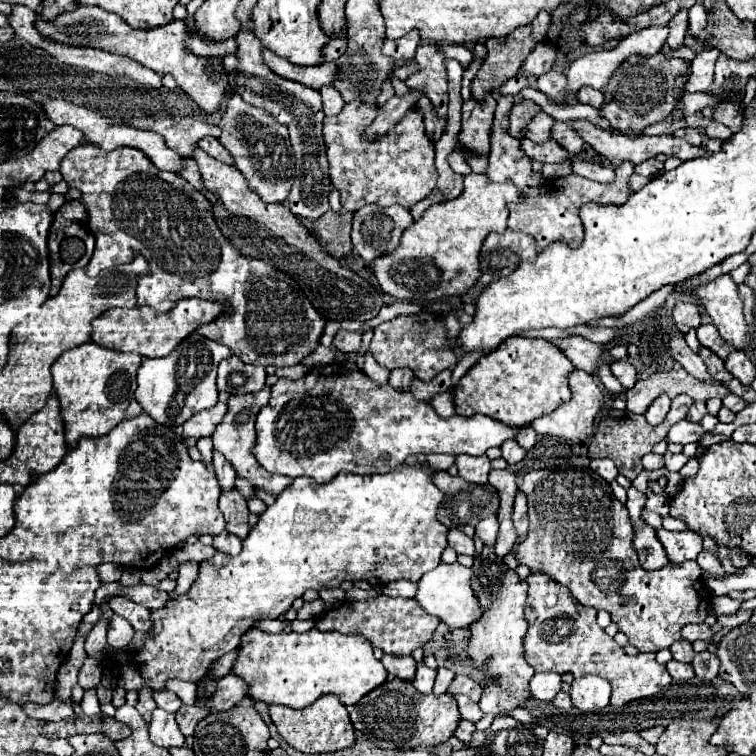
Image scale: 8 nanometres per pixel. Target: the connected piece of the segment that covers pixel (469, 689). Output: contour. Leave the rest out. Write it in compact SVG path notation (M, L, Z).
M456 675L454 681L448 687L448 693L452 693L452 695L464 693L464 695L472 697L472 701L478 701L480 695L482 695L482 687L476 681L472 681L472 679L464 677L464 675Z

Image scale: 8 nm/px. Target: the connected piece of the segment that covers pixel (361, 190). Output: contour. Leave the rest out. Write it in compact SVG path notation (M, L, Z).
M346 103L338 115L324 117L322 137L330 163L330 181L340 191L342 207L350 213L368 203L382 207L398 203L410 209L436 187L438 173L434 167L434 145L426 137L422 113L410 109L388 135L378 137L376 141L364 139L364 131L372 125L376 115L378 107L368 107L368 103Z

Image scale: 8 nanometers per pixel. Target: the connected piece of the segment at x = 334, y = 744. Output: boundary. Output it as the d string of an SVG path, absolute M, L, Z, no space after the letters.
M322 695L318 701L314 701L306 709L290 709L284 705L270 705L270 717L280 733L280 737L296 751L302 753L330 753L340 751L346 747L352 747L354 727L348 717L348 709L338 701L336 695Z

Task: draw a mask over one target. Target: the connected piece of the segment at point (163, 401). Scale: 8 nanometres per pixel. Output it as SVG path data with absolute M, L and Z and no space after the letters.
M198 333L186 337L178 349L162 359L144 359L138 369L138 389L134 393L140 407L160 425L178 427L184 425L194 413L210 409L218 401L216 371L222 359L232 353L226 345L204 339Z

